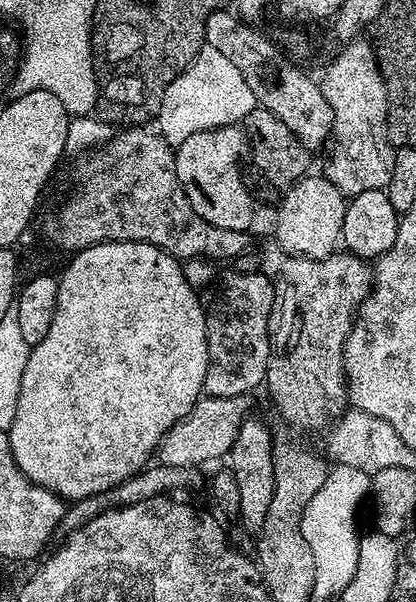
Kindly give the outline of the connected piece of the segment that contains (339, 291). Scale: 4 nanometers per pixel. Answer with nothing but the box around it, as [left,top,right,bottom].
[258,244,370,430]

